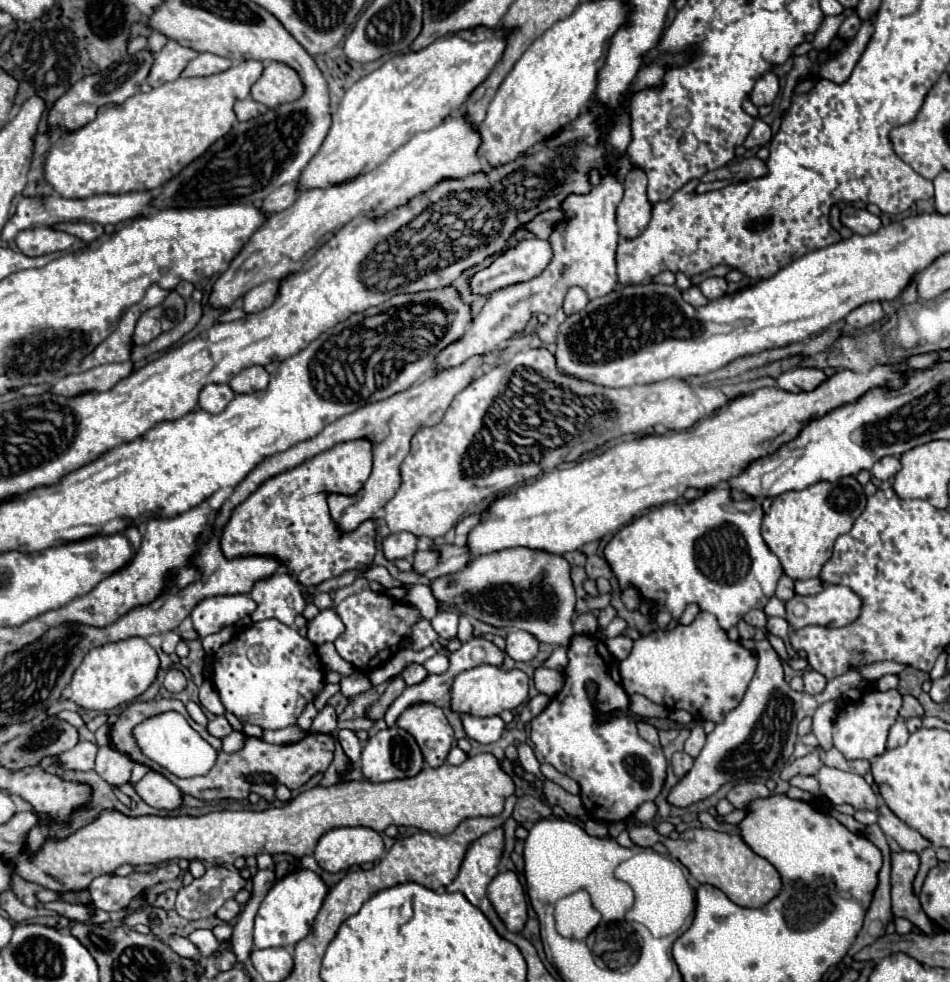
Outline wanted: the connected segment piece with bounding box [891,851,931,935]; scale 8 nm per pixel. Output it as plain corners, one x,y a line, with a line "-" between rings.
909,851
891,853
891,901
893,915
909,919
921,933
931,935
931,921
913,895
913,879
919,871
919,855

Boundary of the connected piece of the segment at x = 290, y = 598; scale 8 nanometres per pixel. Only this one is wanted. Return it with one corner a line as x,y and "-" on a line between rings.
281,569
271,577
259,579
249,595
257,603
257,611
251,615
253,621
279,619
285,625
293,625
293,619
305,609
301,585

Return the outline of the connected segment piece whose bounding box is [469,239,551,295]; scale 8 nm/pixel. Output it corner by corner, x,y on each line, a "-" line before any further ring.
523,239
515,247
497,255
487,269
477,271
469,279
471,291
475,295
491,295
507,285
529,281
531,277
537,277
549,265
549,261
551,247
547,241

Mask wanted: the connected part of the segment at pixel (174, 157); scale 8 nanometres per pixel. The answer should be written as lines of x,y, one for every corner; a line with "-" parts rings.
243,61
231,69
209,75
209,77
189,77
165,83
149,93
137,93
121,105
105,105
99,109
95,121
87,123
75,133
61,133
55,145
49,149
45,159
47,183
61,195
71,199
87,199
99,193
129,193
129,191
147,191
161,189
167,181
181,173
191,161
199,159
217,139
225,137
233,123
235,111
233,103
237,99
247,99
251,95
251,85
261,77
261,61

